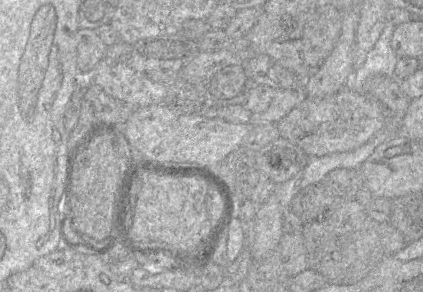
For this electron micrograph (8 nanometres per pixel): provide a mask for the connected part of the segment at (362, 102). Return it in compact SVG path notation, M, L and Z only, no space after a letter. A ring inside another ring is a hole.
M347 86L324 98L306 98L276 123L280 136L300 147L308 156L325 156L355 150L386 126L382 104Z

